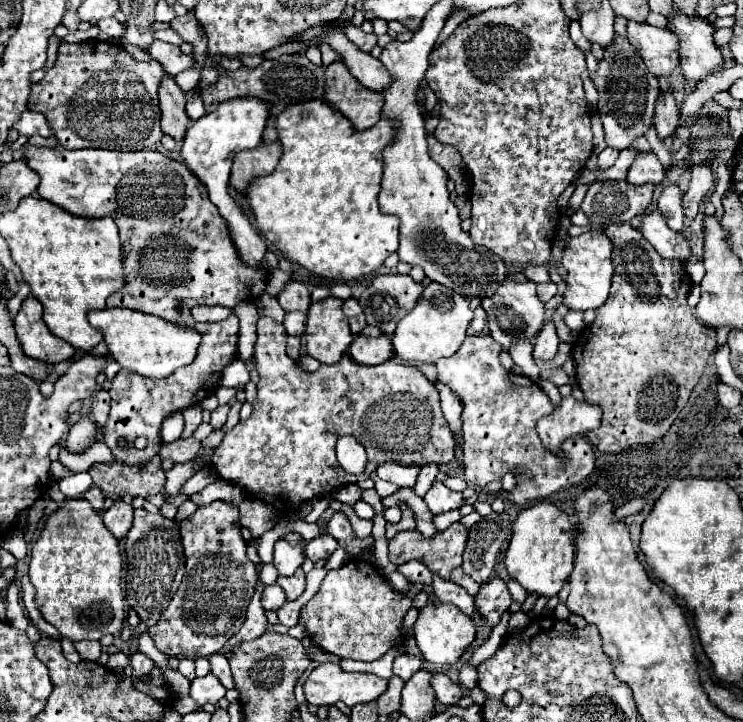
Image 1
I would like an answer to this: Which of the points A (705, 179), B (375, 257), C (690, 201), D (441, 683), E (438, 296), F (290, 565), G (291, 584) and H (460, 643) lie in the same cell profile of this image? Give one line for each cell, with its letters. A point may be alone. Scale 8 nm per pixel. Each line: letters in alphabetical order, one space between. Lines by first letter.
A C
B
D
E
F
G
H

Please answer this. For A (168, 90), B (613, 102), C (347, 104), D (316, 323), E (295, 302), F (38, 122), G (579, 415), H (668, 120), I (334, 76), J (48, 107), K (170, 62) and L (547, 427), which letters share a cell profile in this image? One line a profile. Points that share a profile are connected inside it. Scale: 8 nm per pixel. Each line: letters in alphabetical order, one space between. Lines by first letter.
A
B
C I
D
E
F
G L
H
J
K

